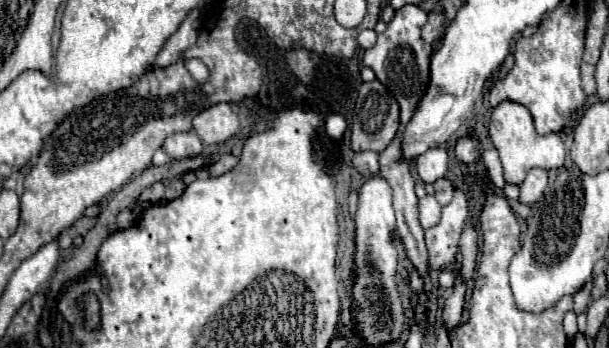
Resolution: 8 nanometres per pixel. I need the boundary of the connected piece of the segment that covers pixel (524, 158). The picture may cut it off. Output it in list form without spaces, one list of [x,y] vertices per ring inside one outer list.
[[[510,100],[500,102],[492,112],[488,132],[490,132],[494,148],[500,154],[500,162],[502,162],[502,168],[504,168],[504,180],[510,182],[510,184],[520,186],[520,182],[524,182],[526,172],[530,168],[540,166],[540,168],[552,170],[552,168],[560,168],[564,164],[566,150],[564,150],[564,144],[560,140],[560,134],[538,136],[536,130],[534,130],[532,116],[530,116],[528,108],[524,108],[522,104],[516,104],[516,102],[510,102]]]

